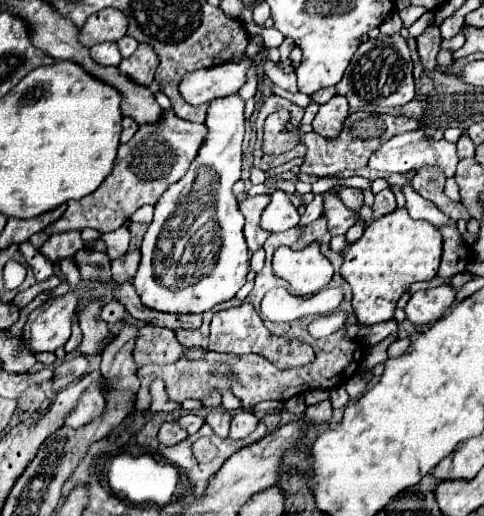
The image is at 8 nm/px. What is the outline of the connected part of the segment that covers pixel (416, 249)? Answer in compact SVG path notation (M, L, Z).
M406 207L374 219L364 235L346 251L340 275L352 287L352 307L360 325L376 325L394 317L394 305L416 281L436 275L442 257L442 237L428 221L414 221Z

